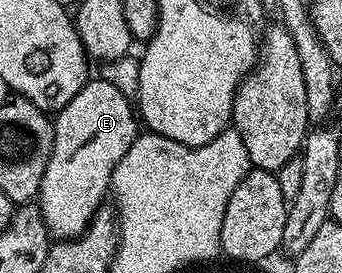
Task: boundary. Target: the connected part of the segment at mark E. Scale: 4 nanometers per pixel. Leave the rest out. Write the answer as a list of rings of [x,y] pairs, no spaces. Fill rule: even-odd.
[[[98,77],[87,80],[85,86],[72,97],[72,101],[55,114],[53,125],[53,149],[50,150],[49,161],[41,177],[36,205],[41,209],[46,231],[51,238],[61,241],[82,235],[90,226],[95,213],[103,206],[104,197],[106,195],[107,198],[110,191],[109,185],[115,166],[138,134],[138,121],[129,96],[120,92],[120,89],[106,78]]]

